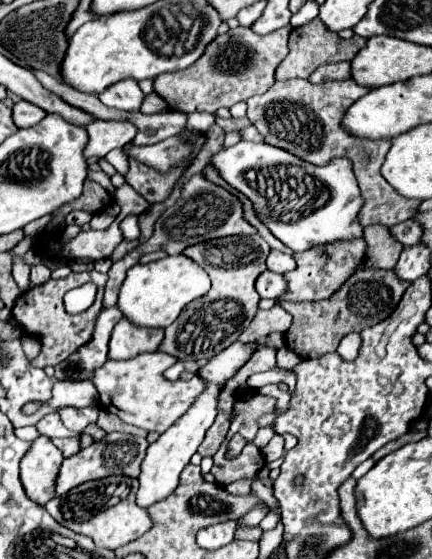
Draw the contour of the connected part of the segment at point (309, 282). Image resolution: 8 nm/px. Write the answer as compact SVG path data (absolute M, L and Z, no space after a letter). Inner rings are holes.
M355 239L349 243L331 243L331 245L321 245L313 247L305 253L295 253L297 269L285 273L289 291L281 299L289 301L319 301L319 299L329 299L357 269L365 265L365 251L367 243L363 239Z

